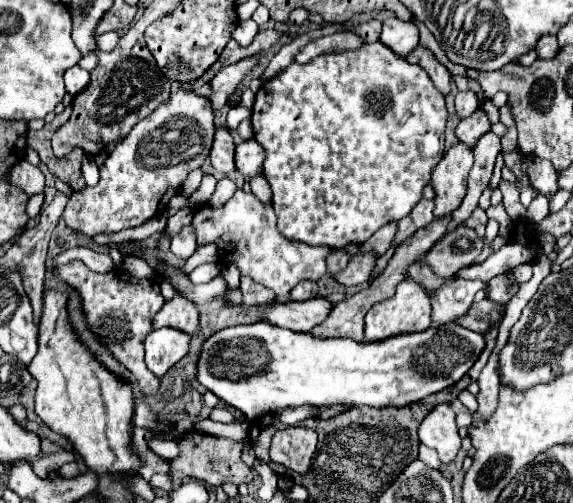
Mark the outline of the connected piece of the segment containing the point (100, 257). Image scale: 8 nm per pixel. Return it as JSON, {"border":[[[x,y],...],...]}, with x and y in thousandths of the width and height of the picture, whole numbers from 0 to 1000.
{"border":[[[122,493],[122,497],[112,497],[98,509],[98,529],[105,525],[119,525],[126,517],[140,517],[147,521],[161,541],[195,541],[199,537],[199,521],[192,513],[192,505],[175,505],[175,501],[164,501],[161,493]]]}

